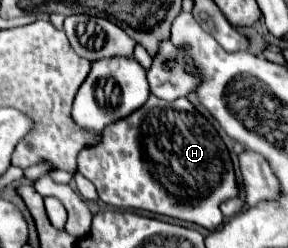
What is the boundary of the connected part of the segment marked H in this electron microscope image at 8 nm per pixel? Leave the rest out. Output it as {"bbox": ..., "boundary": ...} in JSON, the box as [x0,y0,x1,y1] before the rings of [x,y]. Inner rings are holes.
{"bbox":[78,95,240,231],"boundary":[[[150,95],[146,105],[142,105],[138,111],[130,113],[118,123],[110,123],[110,127],[106,127],[102,133],[100,145],[84,149],[78,155],[78,171],[94,183],[98,197],[106,205],[116,209],[142,209],[176,217],[196,223],[208,231],[218,229],[224,221],[220,203],[238,197],[240,193],[226,145],[222,143],[214,125],[186,97],[176,99],[174,103],[166,103],[156,95]]]}

